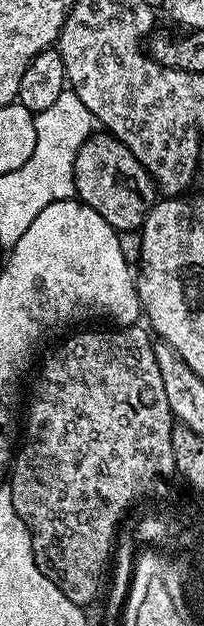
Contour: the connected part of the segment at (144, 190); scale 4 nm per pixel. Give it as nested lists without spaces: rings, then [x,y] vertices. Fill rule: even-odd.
[[[96,132],[81,144],[75,161],[75,193],[78,201],[93,208],[116,232],[138,231],[157,201],[157,187],[151,173],[121,140],[106,132]]]

